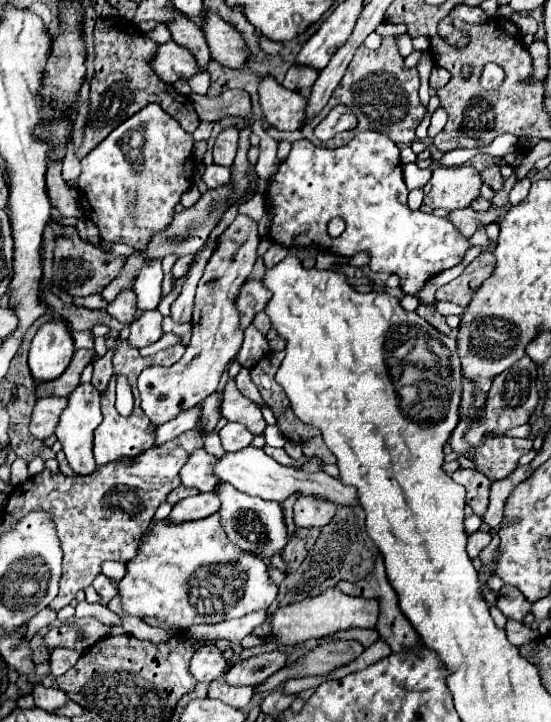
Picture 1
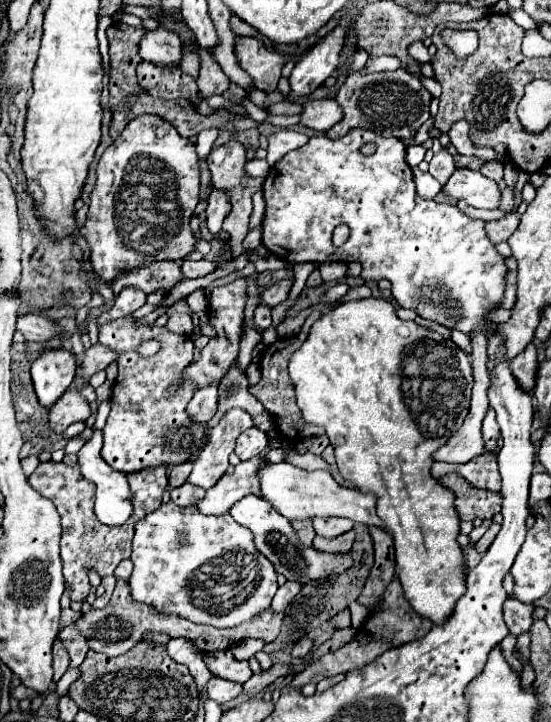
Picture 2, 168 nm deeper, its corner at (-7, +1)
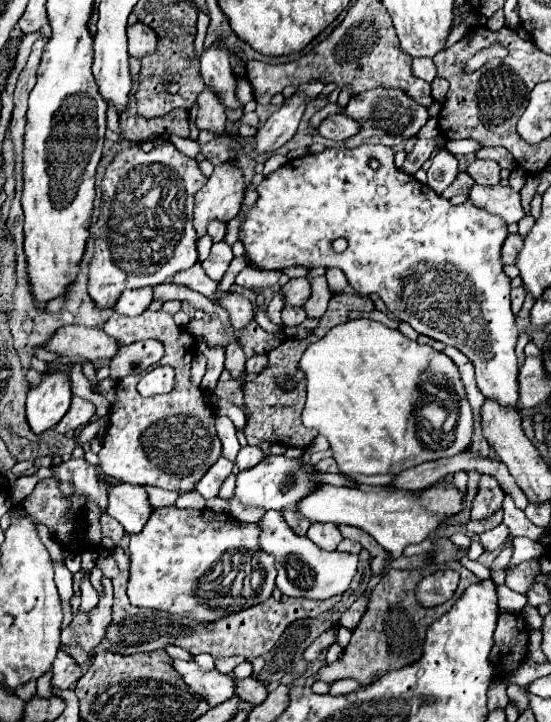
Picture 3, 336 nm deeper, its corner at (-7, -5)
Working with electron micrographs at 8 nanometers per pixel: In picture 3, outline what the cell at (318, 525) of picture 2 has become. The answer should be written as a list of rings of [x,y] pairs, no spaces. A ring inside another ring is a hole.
[[[312,524],[306,532],[306,536],[316,544],[320,546],[322,550],[336,550],[336,546],[342,542],[342,534],[340,530],[334,526],[334,524]]]

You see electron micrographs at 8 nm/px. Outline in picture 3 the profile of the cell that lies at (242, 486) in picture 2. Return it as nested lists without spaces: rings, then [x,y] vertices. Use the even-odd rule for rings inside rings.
[[[266,456],[256,468],[250,468],[248,472],[240,472],[236,480],[236,498],[242,504],[254,504],[262,506],[266,510],[282,510],[282,508],[296,508],[296,504],[314,492],[320,482],[314,478],[316,468],[306,472],[300,466],[300,460],[288,458],[288,456]]]

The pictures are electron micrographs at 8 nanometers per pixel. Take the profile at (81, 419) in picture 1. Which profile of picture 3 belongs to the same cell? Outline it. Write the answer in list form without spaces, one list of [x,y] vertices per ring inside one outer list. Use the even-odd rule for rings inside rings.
[[[116,484],[108,496],[106,512],[124,526],[126,534],[138,534],[146,526],[154,508],[142,486]]]

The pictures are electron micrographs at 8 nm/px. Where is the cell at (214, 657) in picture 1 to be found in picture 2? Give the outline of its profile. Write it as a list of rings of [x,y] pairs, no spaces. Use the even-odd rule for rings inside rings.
[[[232,650],[206,652],[204,662],[206,662],[212,676],[218,676],[218,678],[224,678],[230,682],[244,684],[252,676],[248,660],[236,660]]]

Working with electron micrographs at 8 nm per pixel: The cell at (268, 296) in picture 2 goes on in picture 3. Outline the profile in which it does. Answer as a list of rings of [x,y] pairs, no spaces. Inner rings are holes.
[[[296,278],[296,280],[290,280],[284,288],[284,300],[286,304],[292,304],[292,306],[304,306],[306,300],[310,298],[310,282],[306,278]]]

